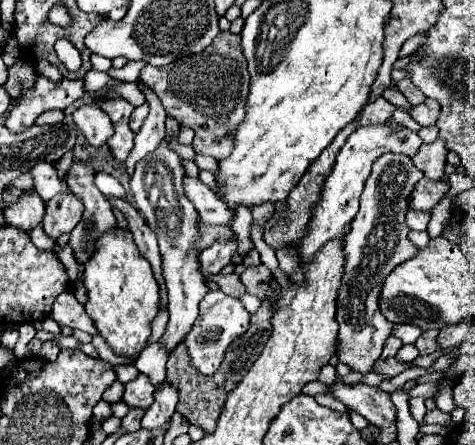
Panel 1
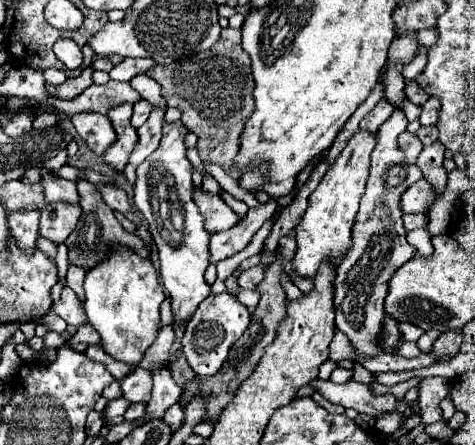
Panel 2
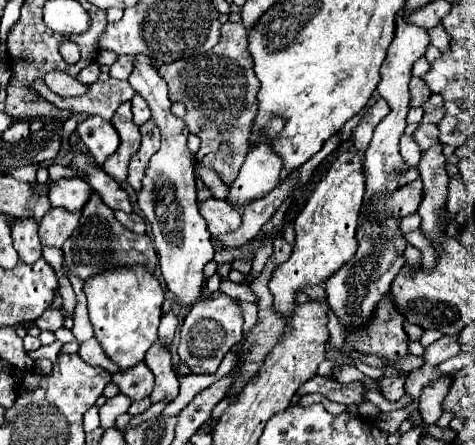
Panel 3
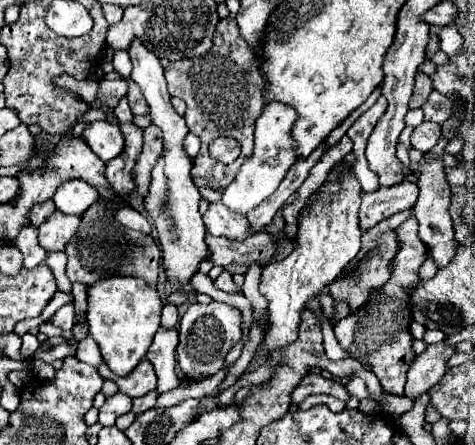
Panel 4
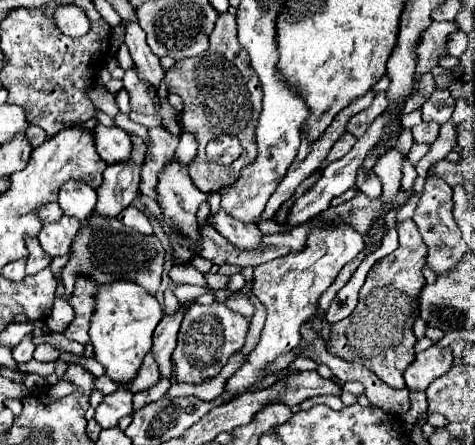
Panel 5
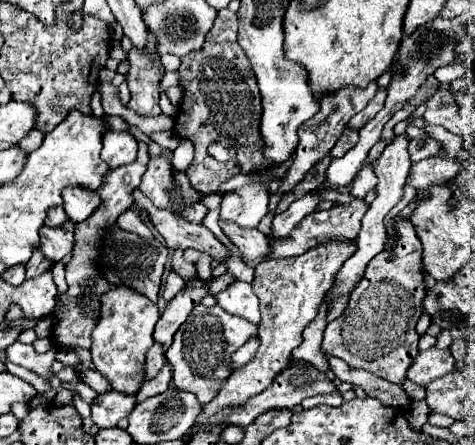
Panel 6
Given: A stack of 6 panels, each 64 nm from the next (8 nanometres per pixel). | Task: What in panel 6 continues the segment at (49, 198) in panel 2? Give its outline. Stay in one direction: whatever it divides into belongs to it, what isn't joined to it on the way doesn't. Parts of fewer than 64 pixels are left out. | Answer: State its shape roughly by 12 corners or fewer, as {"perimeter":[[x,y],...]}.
{"perimeter":[[84,186],[62,190],[64,212],[84,222],[100,204],[96,192]]}

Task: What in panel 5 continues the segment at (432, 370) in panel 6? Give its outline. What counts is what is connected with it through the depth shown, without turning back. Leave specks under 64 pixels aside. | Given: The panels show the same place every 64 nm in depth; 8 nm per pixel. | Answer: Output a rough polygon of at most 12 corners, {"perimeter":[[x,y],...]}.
{"perimeter":[[432,344],[404,372],[410,392],[452,368],[452,348]]}

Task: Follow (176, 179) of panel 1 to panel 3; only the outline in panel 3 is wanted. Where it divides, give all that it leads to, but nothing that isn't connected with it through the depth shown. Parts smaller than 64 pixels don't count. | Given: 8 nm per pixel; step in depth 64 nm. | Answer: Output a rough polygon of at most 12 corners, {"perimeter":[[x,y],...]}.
{"perimeter":[[150,58],[130,86],[148,102],[162,146],[136,204],[152,226],[178,306],[204,292],[212,236],[196,204],[188,128],[172,116]]}

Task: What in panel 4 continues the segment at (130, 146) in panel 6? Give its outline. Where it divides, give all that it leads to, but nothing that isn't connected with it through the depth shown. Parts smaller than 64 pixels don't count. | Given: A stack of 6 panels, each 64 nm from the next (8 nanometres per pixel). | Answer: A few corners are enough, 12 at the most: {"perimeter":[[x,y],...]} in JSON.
{"perimeter":[[90,122],[82,138],[102,162],[124,148],[120,128]]}

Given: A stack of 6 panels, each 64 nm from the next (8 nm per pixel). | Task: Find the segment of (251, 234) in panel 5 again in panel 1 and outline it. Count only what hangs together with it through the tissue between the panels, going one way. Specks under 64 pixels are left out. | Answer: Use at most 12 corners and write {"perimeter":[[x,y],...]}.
{"perimeter":[[200,178],[184,190],[204,224],[228,224],[232,210]]}

